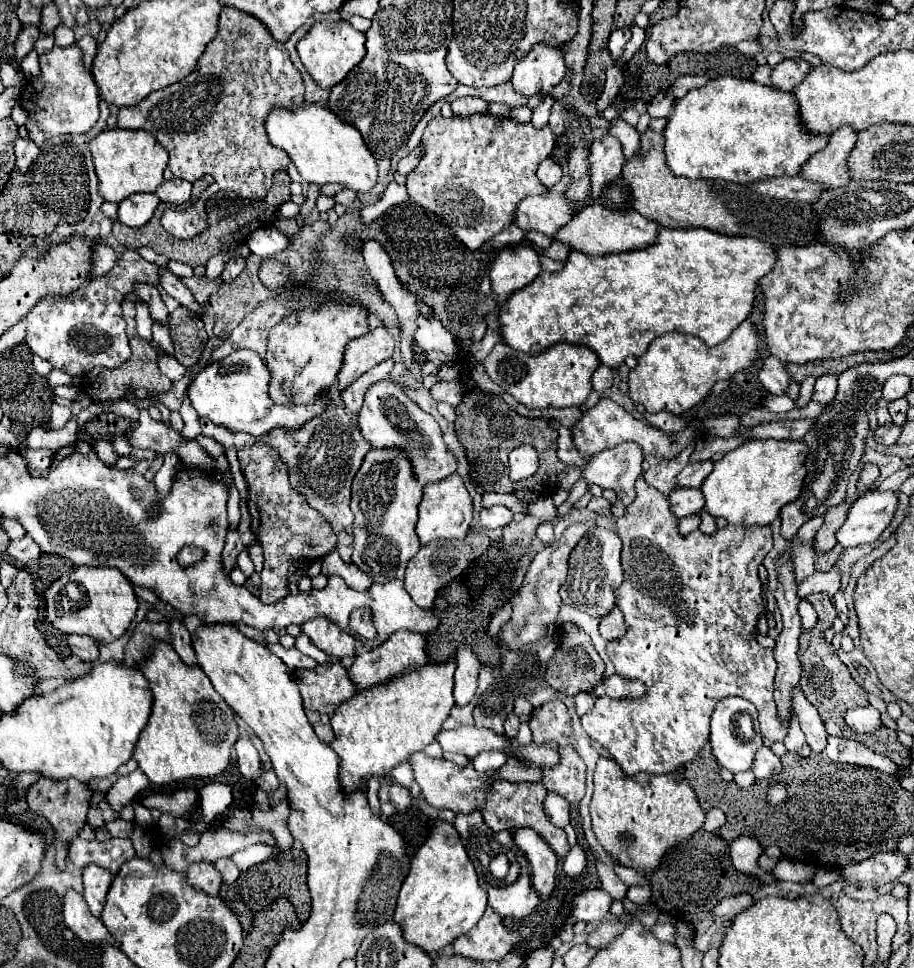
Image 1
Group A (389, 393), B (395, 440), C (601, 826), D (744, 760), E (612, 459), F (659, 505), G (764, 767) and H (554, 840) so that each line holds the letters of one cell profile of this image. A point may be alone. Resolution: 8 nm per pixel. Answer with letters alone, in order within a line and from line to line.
A B
C
D
E
F
G
H

